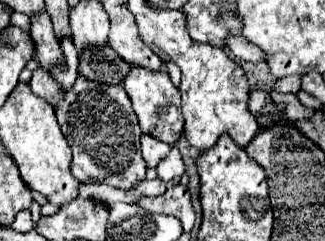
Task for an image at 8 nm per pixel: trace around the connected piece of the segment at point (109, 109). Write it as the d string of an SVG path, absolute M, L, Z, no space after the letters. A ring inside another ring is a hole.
M38 67L32 73L32 79L30 79L28 85L30 85L30 89L38 97L46 99L54 107L56 117L58 117L58 123L62 127L62 133L68 139L70 149L74 153L74 159L72 159L72 175L80 183L110 183L112 187L130 189L138 181L142 181L146 177L146 163L144 163L142 153L140 153L140 125L138 125L136 113L132 109L132 101L126 95L126 91L124 91L122 85L100 85L100 83L88 81L84 77L78 77L74 81L74 85L64 91L58 85L58 81L54 81L50 77L50 73L46 69L42 69L42 67Z

